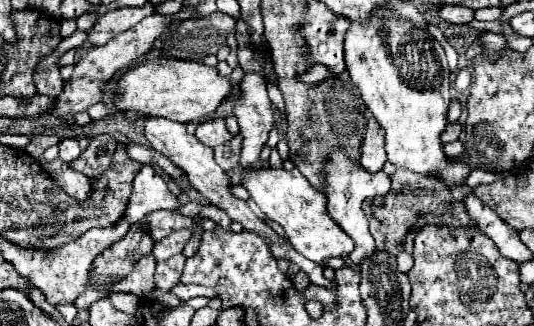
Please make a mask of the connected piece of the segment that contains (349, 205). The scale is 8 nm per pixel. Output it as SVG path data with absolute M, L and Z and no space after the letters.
M334 147L332 155L326 159L326 165L322 167L324 173L322 173L322 179L324 179L324 195L326 195L326 209L330 213L330 217L336 221L336 225L348 233L348 237L354 241L354 251L348 255L352 259L354 265L358 265L364 257L370 257L374 251L376 251L376 245L374 245L374 239L368 231L368 219L362 211L362 203L364 199L368 197L378 197L378 195L386 195L390 191L390 177L384 175L382 171L380 173L368 173L358 161L350 159L350 155L340 149L340 147Z

